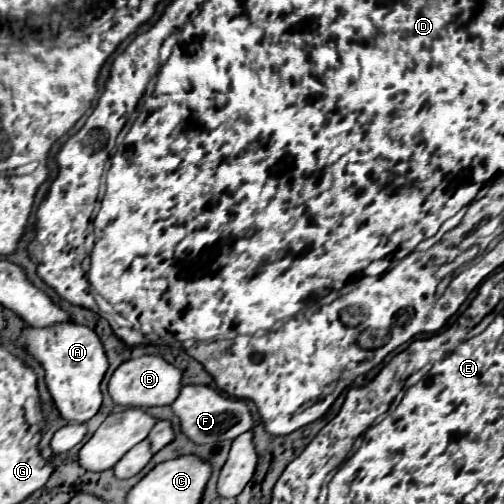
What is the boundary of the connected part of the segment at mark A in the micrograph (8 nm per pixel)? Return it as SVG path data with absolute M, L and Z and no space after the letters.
M58 322L56 326L46 328L22 328L10 342L24 352L28 352L46 372L46 386L54 398L54 404L64 420L68 422L86 422L90 420L102 404L100 382L108 370L108 358L104 354L102 342L94 330L72 324L72 322Z

